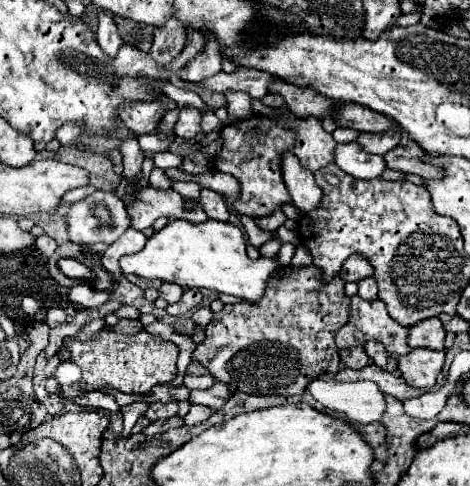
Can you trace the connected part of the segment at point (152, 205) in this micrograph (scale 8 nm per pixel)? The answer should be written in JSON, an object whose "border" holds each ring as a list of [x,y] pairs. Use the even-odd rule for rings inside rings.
{"border":[[[149,185],[149,187],[139,187],[137,191],[131,191],[131,195],[135,195],[135,201],[127,203],[127,211],[131,215],[131,225],[139,231],[153,225],[153,221],[159,217],[187,219],[193,223],[207,221],[207,215],[199,205],[195,209],[185,209],[183,197],[173,189],[161,191]]]}

